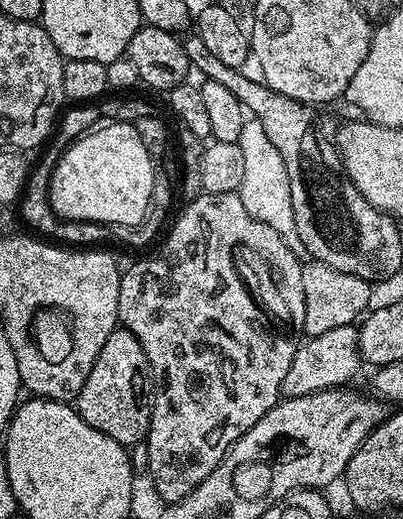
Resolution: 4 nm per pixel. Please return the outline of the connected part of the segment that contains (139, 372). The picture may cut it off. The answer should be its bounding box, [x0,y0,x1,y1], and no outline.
[75,326,153,449]

